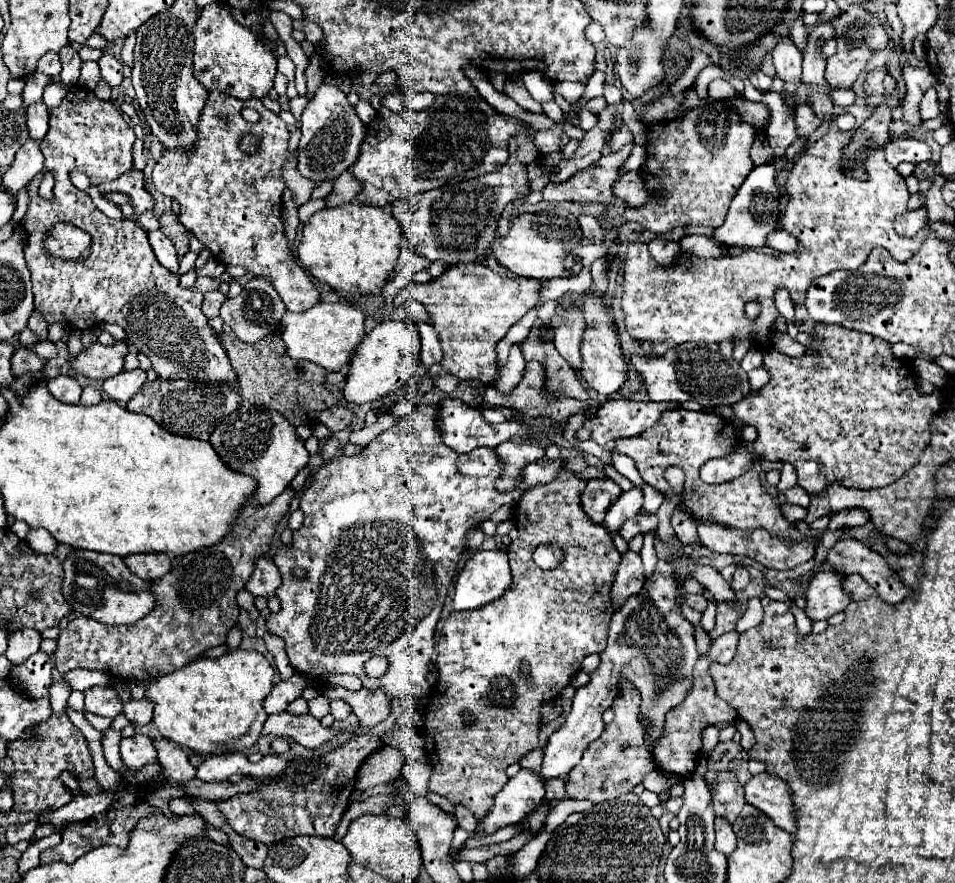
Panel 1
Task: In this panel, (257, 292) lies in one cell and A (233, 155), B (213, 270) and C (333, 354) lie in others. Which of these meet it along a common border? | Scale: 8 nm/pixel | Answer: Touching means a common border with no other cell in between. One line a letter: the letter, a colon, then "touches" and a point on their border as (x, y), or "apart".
A: touches (273, 288)
B: apart
C: touches (281, 318)

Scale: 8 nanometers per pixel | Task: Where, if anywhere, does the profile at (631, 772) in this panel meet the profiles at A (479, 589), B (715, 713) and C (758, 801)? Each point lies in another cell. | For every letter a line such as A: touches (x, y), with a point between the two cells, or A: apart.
A: apart
B: touches (652, 756)
C: apart

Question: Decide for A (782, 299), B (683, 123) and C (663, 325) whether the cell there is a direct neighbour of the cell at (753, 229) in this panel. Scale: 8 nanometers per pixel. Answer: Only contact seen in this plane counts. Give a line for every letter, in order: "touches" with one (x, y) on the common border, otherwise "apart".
A: apart
B: touches (734, 196)
C: touches (780, 207)

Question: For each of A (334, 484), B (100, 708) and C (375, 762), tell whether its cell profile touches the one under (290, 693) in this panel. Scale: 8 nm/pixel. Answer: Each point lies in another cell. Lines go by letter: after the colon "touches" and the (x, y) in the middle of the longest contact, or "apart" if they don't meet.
A: touches (304, 676)
B: apart
C: apart

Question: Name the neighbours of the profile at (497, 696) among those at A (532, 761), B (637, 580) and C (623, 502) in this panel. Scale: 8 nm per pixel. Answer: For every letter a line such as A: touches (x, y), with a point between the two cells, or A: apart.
A: touches (527, 753)
B: touches (612, 583)
C: touches (606, 530)

